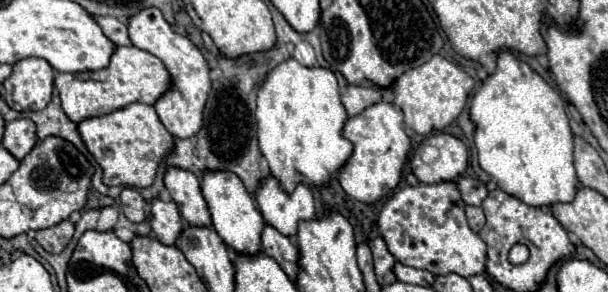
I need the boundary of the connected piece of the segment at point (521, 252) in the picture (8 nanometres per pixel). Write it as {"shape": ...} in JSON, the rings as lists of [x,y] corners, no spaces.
{"shape":[[[514,244],[510,250],[510,262],[512,264],[524,264],[528,260],[528,256],[530,256],[530,252],[524,244]]]}

